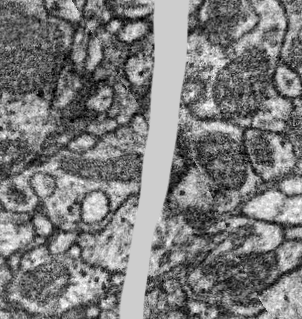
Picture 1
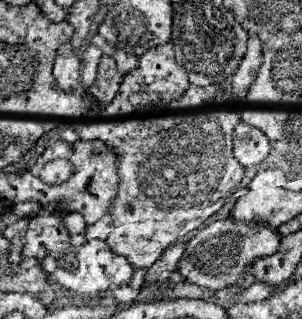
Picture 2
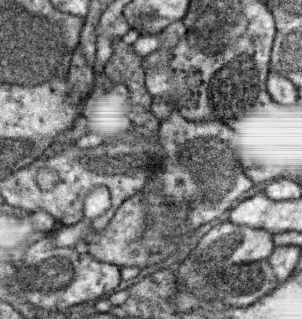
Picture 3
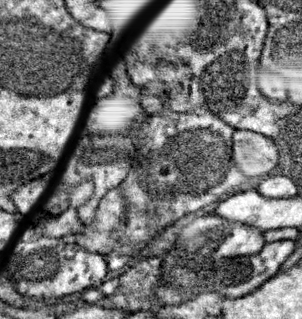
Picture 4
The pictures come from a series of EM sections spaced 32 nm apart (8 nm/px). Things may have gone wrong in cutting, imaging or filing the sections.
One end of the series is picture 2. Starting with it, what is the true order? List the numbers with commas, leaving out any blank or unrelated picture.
2, 4, 3, 1

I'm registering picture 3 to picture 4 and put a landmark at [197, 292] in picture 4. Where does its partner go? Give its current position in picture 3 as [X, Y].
[208, 300]

